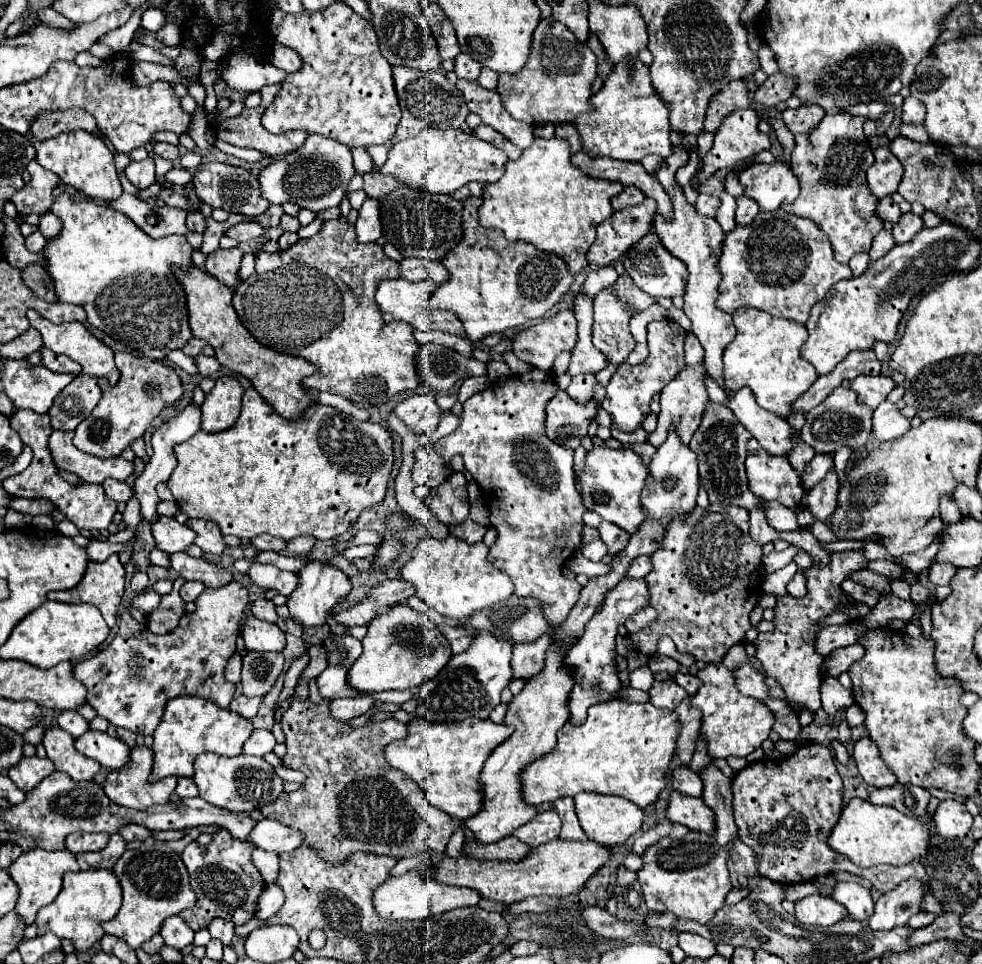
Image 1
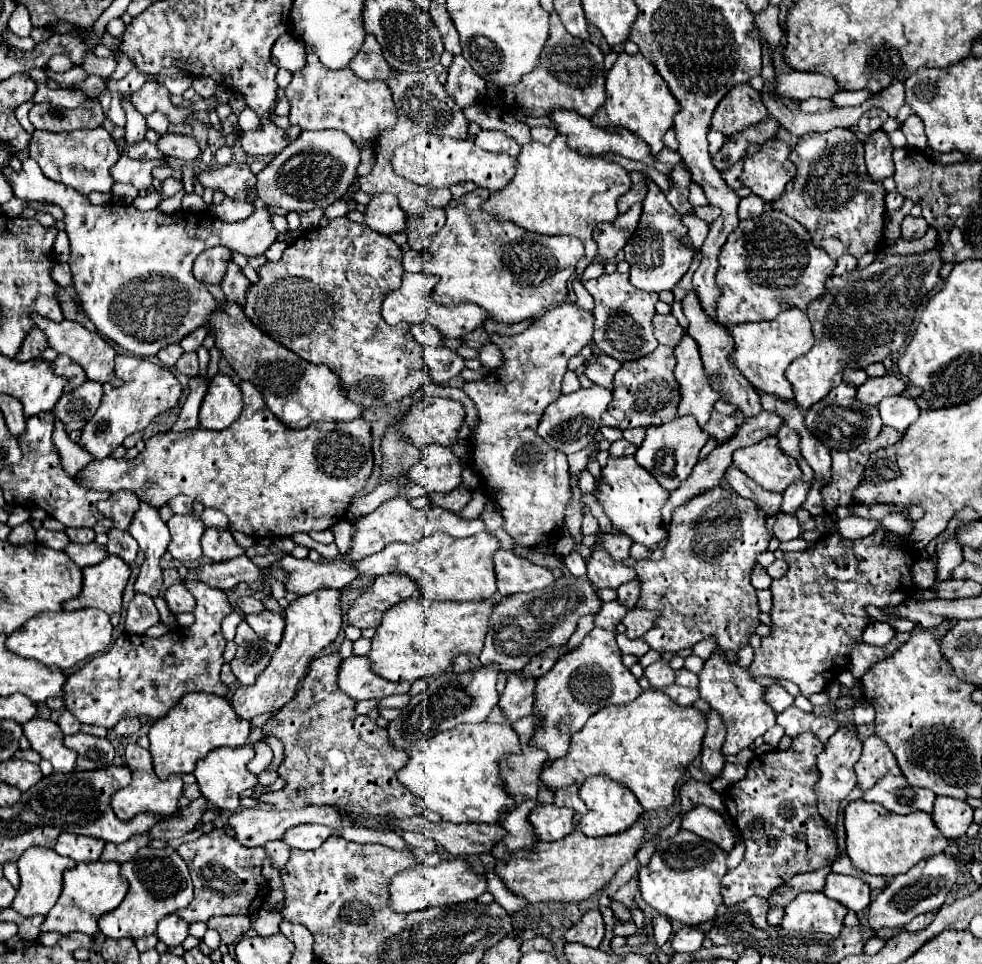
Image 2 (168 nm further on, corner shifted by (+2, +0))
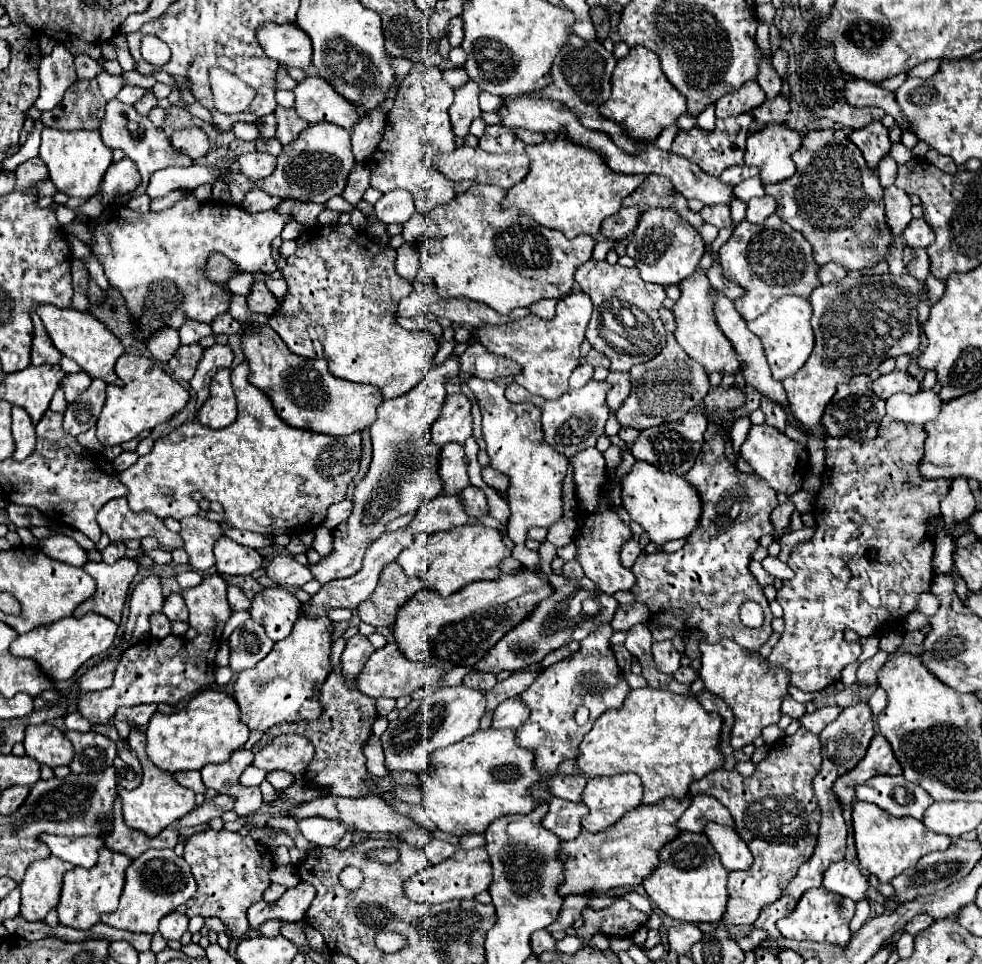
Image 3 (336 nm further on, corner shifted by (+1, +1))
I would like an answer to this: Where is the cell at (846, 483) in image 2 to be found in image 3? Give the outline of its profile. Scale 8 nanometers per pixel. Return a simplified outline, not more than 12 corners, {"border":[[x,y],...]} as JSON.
{"border":[[927,433],[827,437],[767,657],[821,691],[931,591]]}

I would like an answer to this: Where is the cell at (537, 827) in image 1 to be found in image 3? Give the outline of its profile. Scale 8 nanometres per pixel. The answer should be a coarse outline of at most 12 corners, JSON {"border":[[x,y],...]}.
{"border":[[549,799],[543,827],[563,841],[581,833],[583,801]]}

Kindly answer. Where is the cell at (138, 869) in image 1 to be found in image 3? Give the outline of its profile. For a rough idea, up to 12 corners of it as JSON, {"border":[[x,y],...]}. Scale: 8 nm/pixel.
{"border":[[171,849],[129,865],[115,929],[153,935],[195,879]]}

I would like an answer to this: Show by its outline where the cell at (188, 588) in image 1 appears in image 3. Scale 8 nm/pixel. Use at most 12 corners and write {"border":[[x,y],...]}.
{"border":[[179,593],[165,599],[163,613],[171,621],[187,621],[187,605]]}

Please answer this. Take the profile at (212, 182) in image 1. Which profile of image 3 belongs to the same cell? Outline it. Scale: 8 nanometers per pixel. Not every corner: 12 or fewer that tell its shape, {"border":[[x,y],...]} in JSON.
{"border":[[245,153],[239,157],[241,173],[259,181],[275,171],[271,153]]}

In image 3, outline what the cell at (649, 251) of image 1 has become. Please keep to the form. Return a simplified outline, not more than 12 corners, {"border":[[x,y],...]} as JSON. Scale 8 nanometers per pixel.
{"border":[[647,209],[627,245],[641,279],[695,273],[703,237],[675,209]]}

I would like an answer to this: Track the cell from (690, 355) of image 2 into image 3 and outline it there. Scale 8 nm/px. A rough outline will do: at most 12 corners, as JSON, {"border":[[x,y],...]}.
{"border":[[697,269],[679,283],[675,339],[705,369],[737,373],[715,321],[713,289]]}

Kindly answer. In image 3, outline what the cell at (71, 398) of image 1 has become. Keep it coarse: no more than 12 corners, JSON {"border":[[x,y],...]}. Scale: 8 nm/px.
{"border":[[103,379],[65,409],[65,433],[77,437],[95,427],[105,403]]}

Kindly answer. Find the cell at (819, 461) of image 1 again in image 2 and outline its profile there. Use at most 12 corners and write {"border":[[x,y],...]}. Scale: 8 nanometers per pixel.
{"border":[[802,478],[784,490],[780,510],[796,512],[804,504],[810,482]]}

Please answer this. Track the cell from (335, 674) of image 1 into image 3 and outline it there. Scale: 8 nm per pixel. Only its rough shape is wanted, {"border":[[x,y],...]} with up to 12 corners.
{"border":[[397,643],[367,661],[359,691],[403,697],[447,671],[409,661]]}

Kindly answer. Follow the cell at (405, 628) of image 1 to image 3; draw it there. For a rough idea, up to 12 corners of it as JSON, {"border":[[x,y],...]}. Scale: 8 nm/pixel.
{"border":[[539,571],[421,589],[393,639],[411,661],[475,665],[551,595]]}

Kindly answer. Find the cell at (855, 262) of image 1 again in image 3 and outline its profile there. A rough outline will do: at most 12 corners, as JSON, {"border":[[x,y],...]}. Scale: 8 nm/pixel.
{"border":[[825,265],[817,277],[823,285],[837,283],[847,275],[841,265]]}

